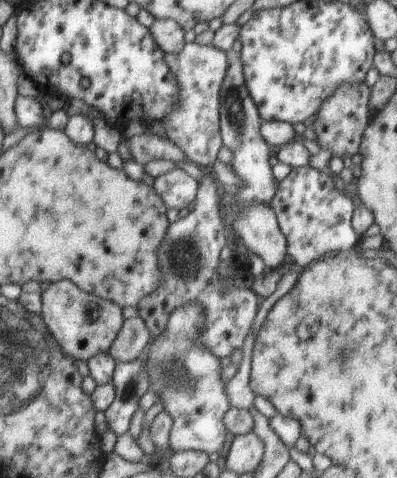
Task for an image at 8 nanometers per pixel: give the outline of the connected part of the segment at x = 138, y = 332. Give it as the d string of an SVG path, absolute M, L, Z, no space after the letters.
M139 316L128 318L112 343L109 355L117 362L130 362L141 356L150 344L151 336L146 323Z

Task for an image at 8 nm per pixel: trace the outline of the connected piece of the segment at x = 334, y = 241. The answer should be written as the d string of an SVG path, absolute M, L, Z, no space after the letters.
M310 165L292 168L284 180L279 182L279 189L271 205L279 222L278 226L286 237L287 254L297 268L308 267L311 262L328 252L347 251L358 246L360 238L352 228L351 221L356 203L347 193L336 188L336 182L328 173L315 170Z

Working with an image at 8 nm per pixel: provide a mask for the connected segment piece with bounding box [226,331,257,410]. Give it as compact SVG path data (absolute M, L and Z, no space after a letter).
M251 331L242 348L242 359L235 376L228 380L226 396L231 407L246 409L254 404L255 392L250 388L250 373L255 336Z

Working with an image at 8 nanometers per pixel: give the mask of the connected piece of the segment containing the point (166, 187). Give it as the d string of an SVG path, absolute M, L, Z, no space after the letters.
M176 168L155 179L155 191L168 208L186 209L196 202L200 188L198 180L196 174L189 175L184 169Z

